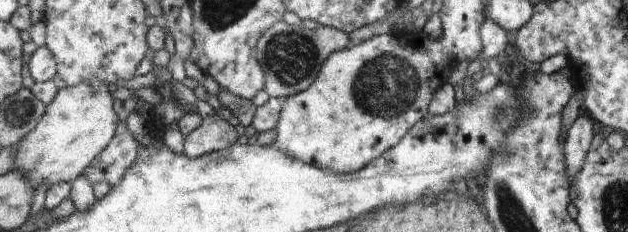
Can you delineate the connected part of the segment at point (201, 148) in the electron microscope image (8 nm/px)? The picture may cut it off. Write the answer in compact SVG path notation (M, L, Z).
M223 111L202 119L201 125L184 137L184 154L191 159L223 151L237 141L235 121Z

